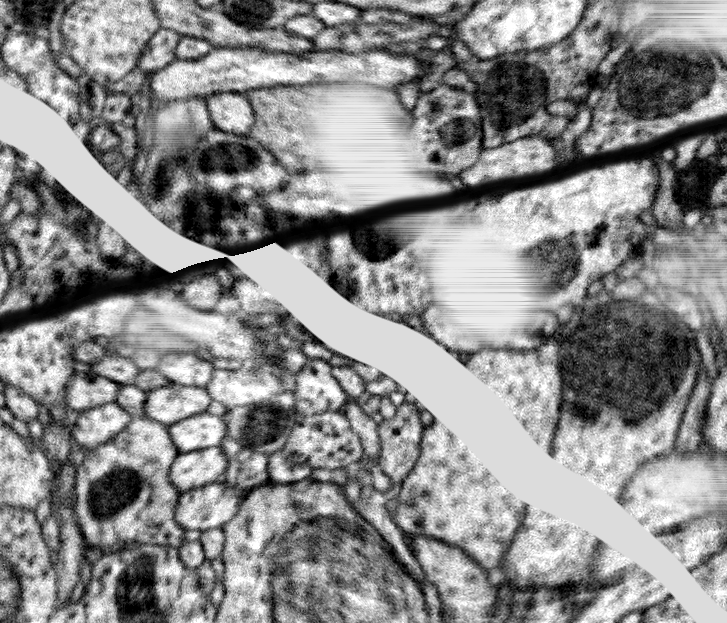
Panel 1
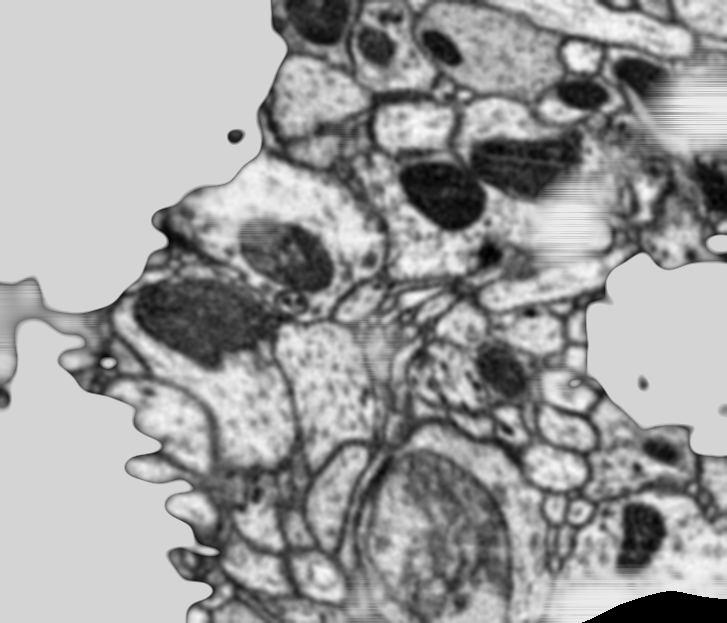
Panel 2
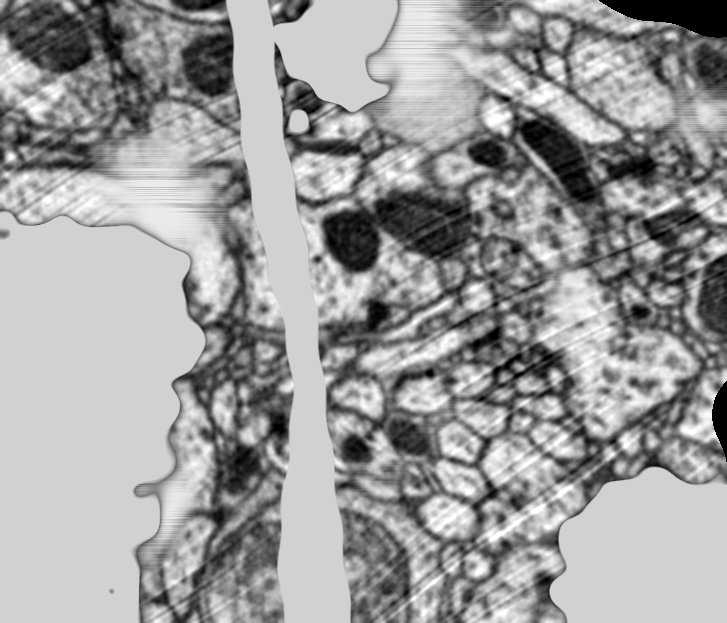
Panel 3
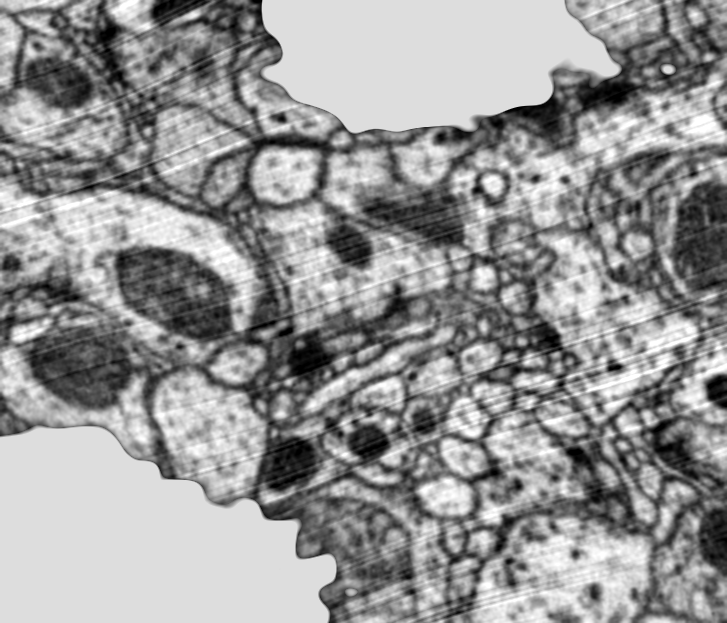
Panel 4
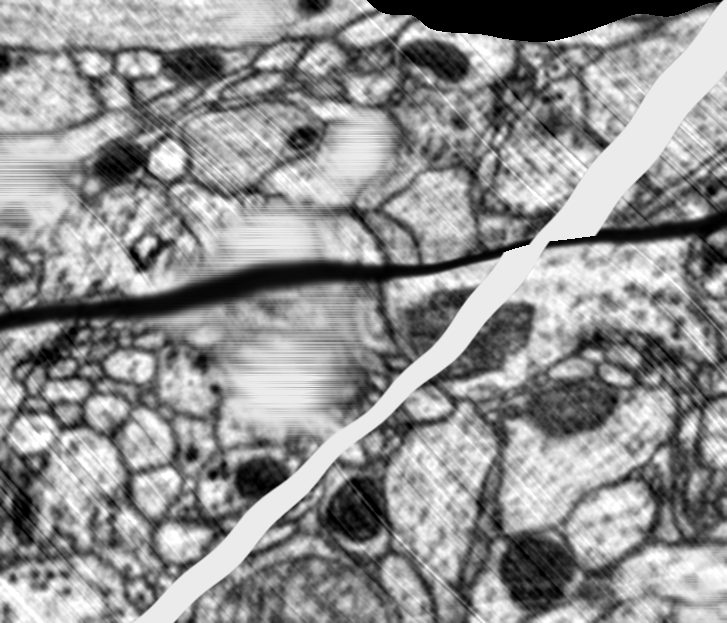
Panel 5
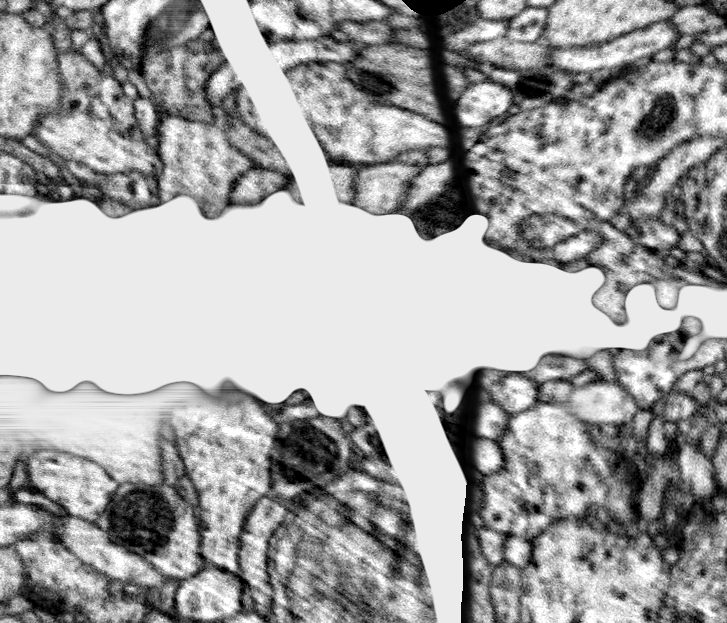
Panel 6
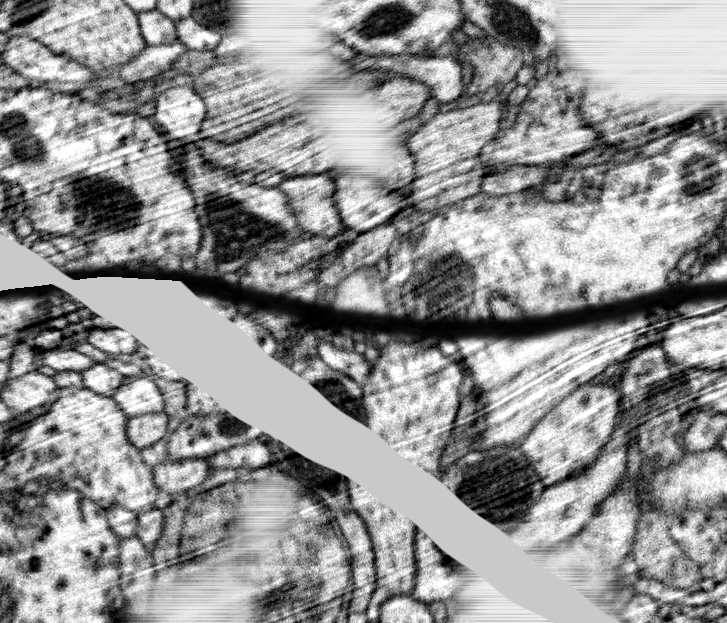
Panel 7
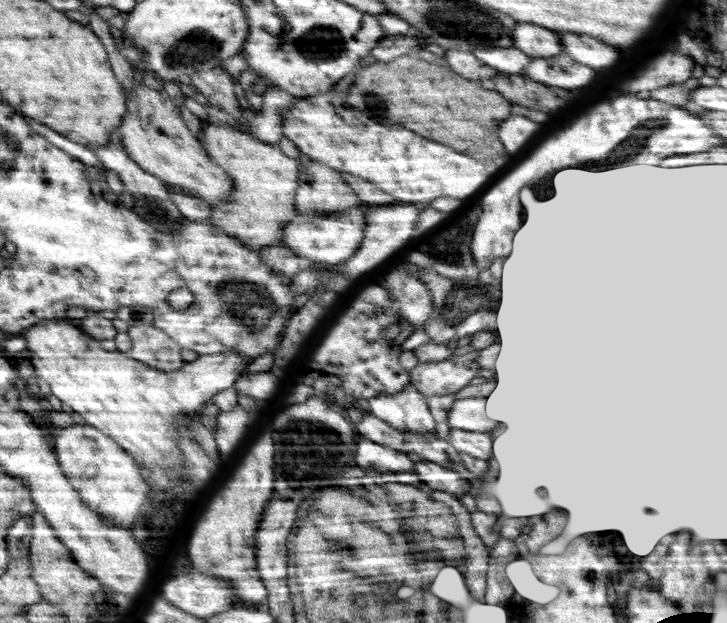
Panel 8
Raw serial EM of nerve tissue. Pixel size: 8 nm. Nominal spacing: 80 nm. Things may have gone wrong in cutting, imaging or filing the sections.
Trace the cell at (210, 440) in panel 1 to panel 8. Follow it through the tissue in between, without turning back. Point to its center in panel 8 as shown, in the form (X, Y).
(474, 415)

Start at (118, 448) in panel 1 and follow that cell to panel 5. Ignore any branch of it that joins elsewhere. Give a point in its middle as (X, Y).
(84, 497)

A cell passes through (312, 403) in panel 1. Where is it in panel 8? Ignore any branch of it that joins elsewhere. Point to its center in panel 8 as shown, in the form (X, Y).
(406, 413)

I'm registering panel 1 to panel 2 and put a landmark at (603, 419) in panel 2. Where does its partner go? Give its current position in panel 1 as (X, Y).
(169, 454)

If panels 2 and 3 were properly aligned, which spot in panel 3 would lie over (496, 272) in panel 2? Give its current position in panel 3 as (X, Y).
(384, 329)

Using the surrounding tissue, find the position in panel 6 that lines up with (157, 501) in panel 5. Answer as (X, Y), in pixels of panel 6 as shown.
(485, 463)

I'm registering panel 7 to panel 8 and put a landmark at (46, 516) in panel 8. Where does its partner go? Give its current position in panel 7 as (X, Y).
(628, 469)

